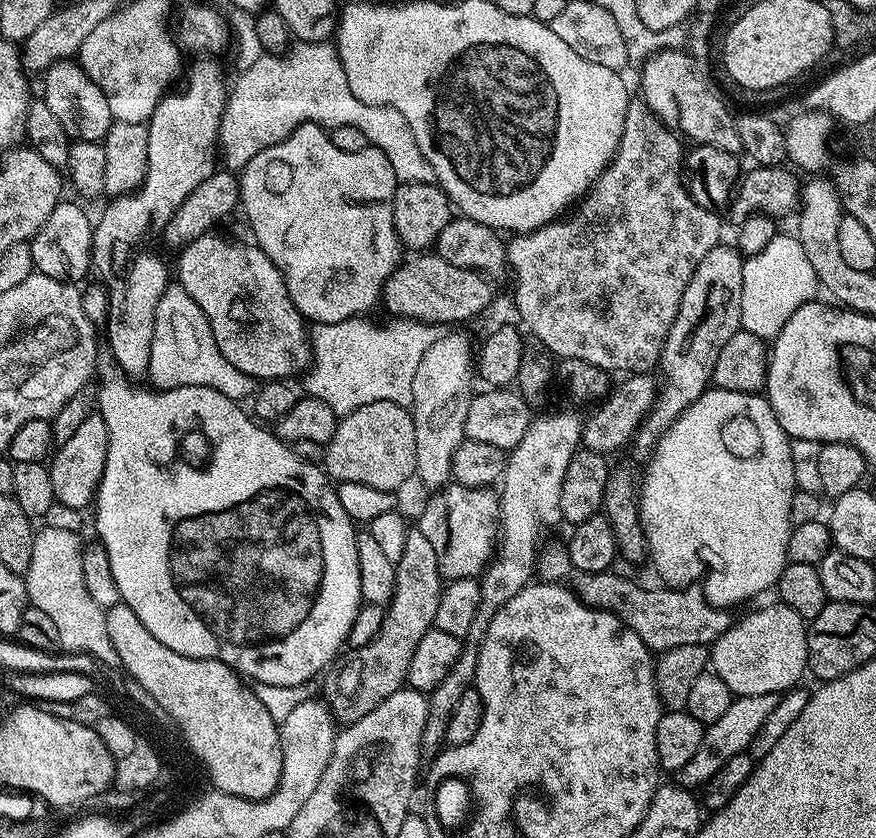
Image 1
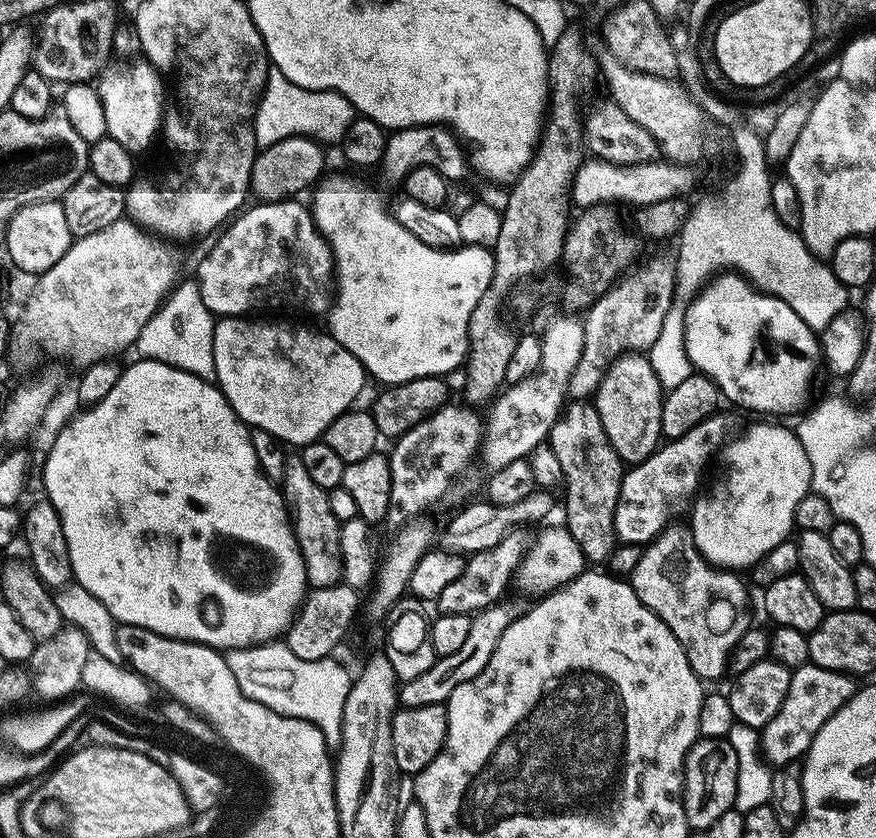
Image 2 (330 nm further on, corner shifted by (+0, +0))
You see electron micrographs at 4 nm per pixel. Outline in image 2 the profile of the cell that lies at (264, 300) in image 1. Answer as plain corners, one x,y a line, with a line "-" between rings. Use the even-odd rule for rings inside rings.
226,316
216,320
214,326
214,370
219,395
225,396
228,405
239,414
241,421
252,428
269,432
285,445
303,446
321,439
324,431
342,413
349,411
364,388
364,367
327,331
311,332
300,328
292,333
276,324
263,324
260,318

